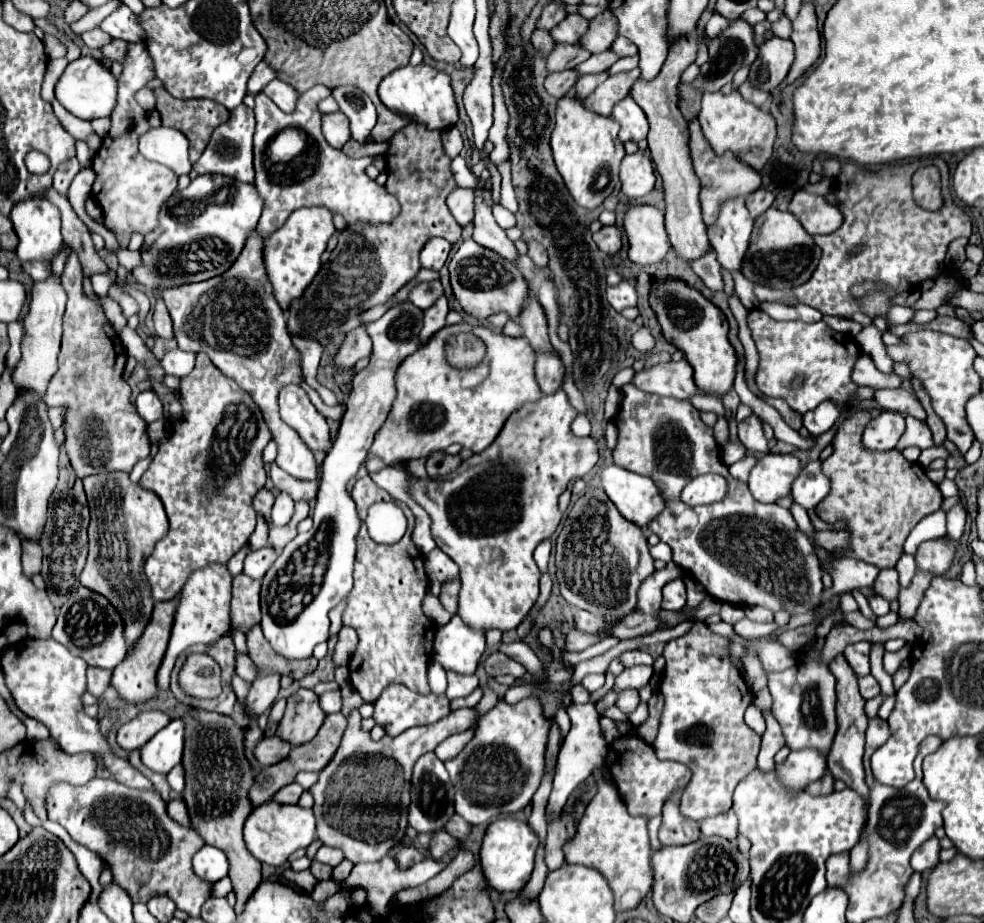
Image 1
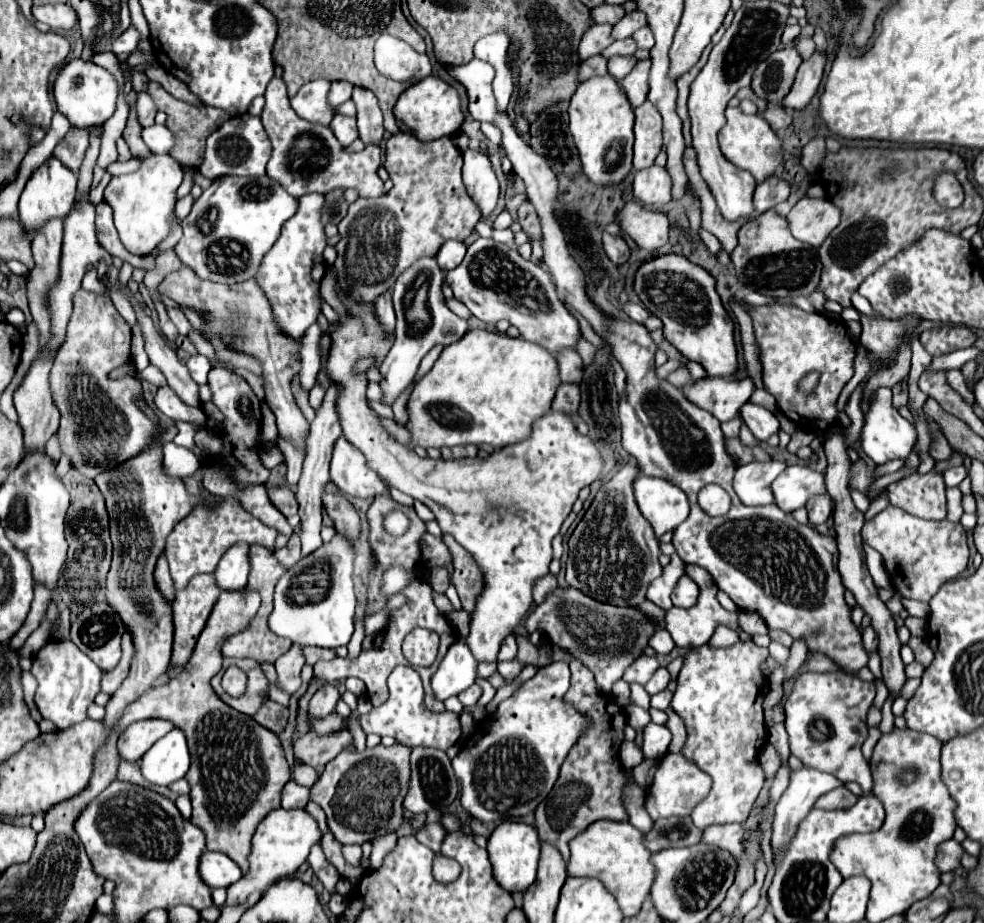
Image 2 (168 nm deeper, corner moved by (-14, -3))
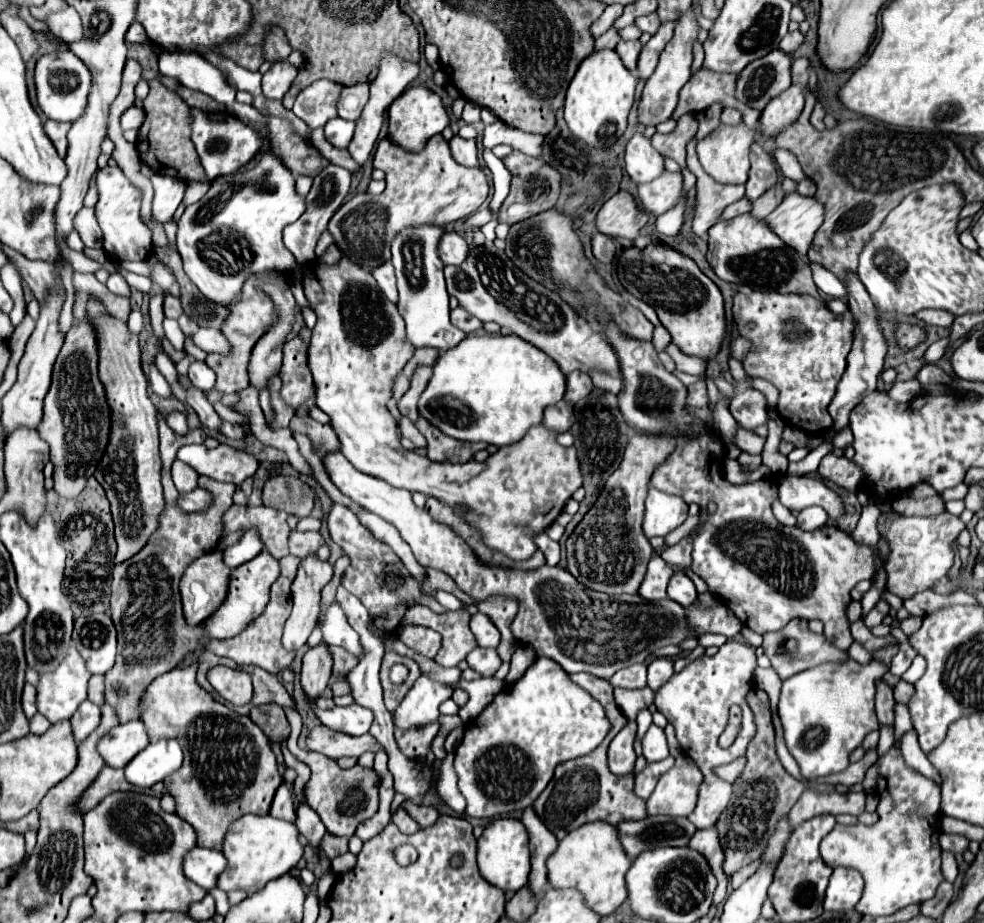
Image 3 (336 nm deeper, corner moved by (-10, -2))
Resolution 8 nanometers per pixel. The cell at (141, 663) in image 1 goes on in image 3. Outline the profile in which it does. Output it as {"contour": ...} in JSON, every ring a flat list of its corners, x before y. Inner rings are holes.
{"contour":[[212,550,190,562,180,578,180,596,184,604,186,622,200,624,202,620,210,618,210,614,214,614,218,606,224,602,228,594,228,582,230,582,230,566,224,564,224,554,220,550]]}

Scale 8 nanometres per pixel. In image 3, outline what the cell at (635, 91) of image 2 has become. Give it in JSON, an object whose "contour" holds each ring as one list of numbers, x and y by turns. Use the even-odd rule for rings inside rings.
{"contour":[[676,20,662,24,658,28,658,32,650,38,650,42,642,48,640,58,638,58,638,78,640,80,646,80,654,72,654,66,658,62,658,56,664,50,664,46,668,44,668,40,672,38,672,32,674,32,674,26,676,24,678,24]]}

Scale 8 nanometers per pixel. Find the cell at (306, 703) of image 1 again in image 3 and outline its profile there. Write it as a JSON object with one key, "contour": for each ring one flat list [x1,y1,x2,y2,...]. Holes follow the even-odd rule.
{"contour":[[322,640,318,646,308,648,302,658,302,688,310,698,318,698,318,694,328,686,332,674,332,654,328,644]]}

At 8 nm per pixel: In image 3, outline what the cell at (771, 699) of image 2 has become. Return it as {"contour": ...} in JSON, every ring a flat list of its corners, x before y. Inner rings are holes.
{"contour":[[752,688,748,692,746,700,748,700,748,706,758,716,758,732,748,746,746,766,744,766,740,778,736,778,732,782,730,806,720,814,720,818,716,822,718,838,720,838,720,844,724,850,722,868,724,868,726,876,730,876,732,872,740,870,742,866,746,866,752,860,762,856,778,822,790,812,790,808,796,804,796,800,804,792,804,786,782,768,782,764,776,756,774,724,772,724,768,694,760,688]]}

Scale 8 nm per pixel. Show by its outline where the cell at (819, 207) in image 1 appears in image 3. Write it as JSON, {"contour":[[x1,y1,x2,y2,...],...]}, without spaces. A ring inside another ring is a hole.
{"contour":[[786,194,782,204,764,218,770,230,786,242,786,246,794,248,800,256,806,256,806,250,822,224,824,208,808,196,802,194]]}

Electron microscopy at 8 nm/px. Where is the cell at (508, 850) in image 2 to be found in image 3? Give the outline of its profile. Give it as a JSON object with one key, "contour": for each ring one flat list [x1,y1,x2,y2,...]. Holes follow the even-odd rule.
{"contour":[[498,818,490,822,482,836,478,838,478,870,480,874,500,890,520,890,528,884,530,874,530,852,528,852,528,834,520,820]]}

